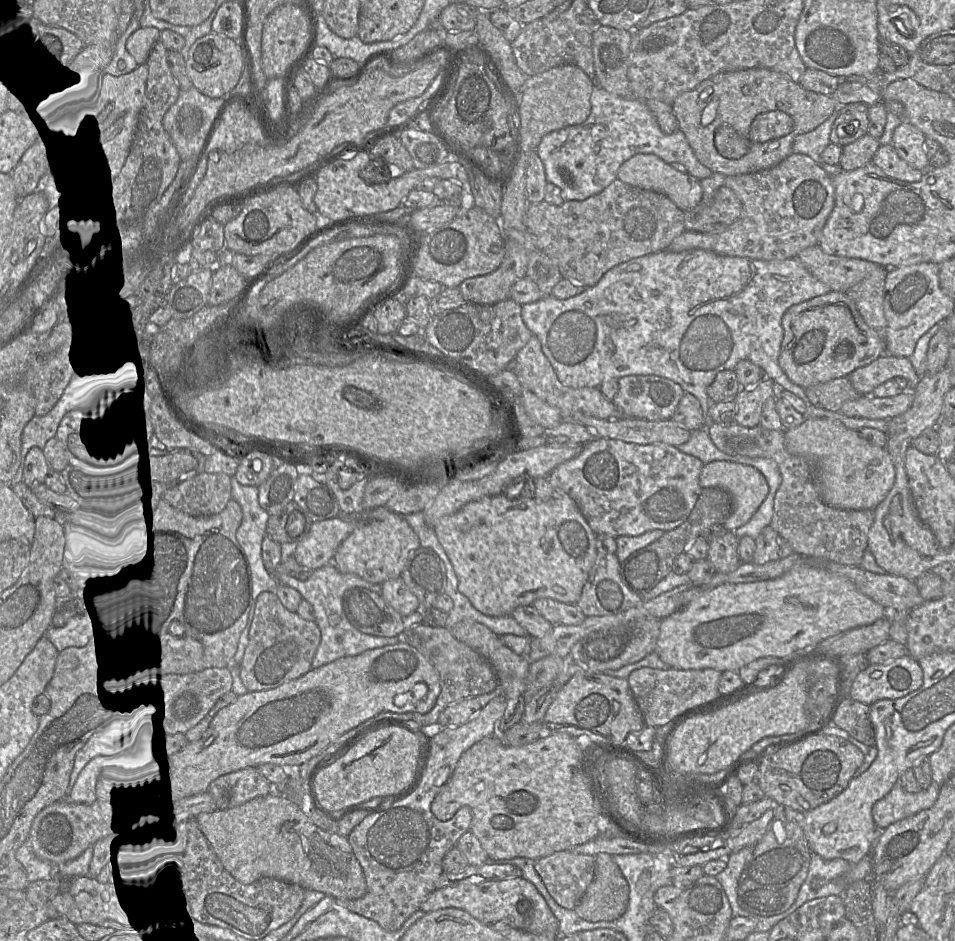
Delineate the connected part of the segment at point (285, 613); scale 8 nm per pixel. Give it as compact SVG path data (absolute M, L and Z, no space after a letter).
M262 592L255 602L248 633L248 644L239 665L239 676L248 692L276 688L309 672L321 632L314 621L307 621L287 610L275 593Z

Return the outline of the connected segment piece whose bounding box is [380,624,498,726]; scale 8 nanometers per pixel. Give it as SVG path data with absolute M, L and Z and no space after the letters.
M425 624L414 625L404 629L396 637L399 643L414 647L431 662L439 674L441 691L434 707L427 713L380 713L384 714L384 717L413 719L428 726L437 723L440 713L449 705L465 698L490 693L498 686L497 676L488 661L472 648L458 641L449 628L431 627Z

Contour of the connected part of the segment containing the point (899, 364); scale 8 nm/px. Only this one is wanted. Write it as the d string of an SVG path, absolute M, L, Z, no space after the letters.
M884 354L872 363L854 370L847 377L860 396L873 396L876 387L895 377L907 379L913 386L919 382L919 376L908 358L889 354Z

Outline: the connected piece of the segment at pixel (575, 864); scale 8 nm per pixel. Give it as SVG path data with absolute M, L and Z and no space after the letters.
M558 851L534 861L551 897L561 907L574 910L593 880L595 856Z

